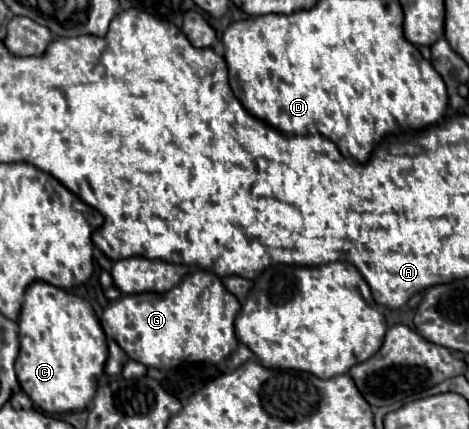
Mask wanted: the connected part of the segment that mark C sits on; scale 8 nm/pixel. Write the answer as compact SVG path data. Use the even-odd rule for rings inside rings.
M36 281L26 289L18 319L20 349L16 359L16 375L22 389L44 413L70 413L84 411L92 401L98 379L104 373L104 363L108 357L106 335L92 305L82 297L54 287L44 281Z

